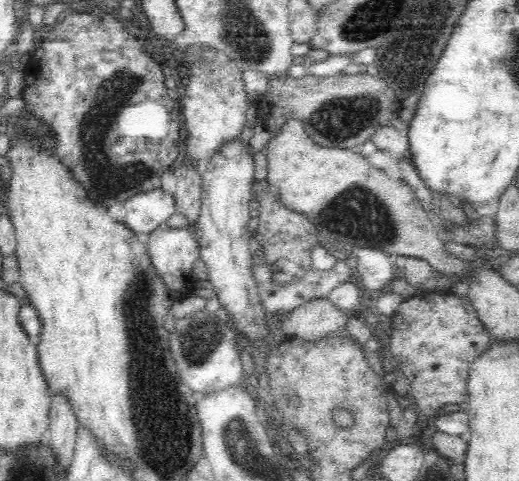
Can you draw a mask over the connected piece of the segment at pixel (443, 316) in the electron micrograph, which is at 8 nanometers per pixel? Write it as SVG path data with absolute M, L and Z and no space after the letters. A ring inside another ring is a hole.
M450 291L421 292L402 301L391 321L393 334L388 350L405 375L408 396L415 401L416 409L436 418L436 412L445 403L464 406L468 402L468 375L472 363L492 343L469 297Z

